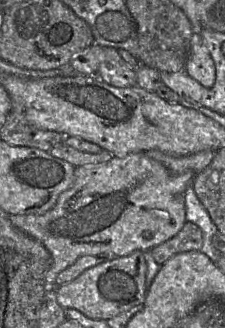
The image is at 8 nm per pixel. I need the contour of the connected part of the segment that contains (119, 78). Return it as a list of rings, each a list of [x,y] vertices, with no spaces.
[[[103,47],[97,76],[114,87],[136,86],[136,69],[127,64],[112,47]]]

